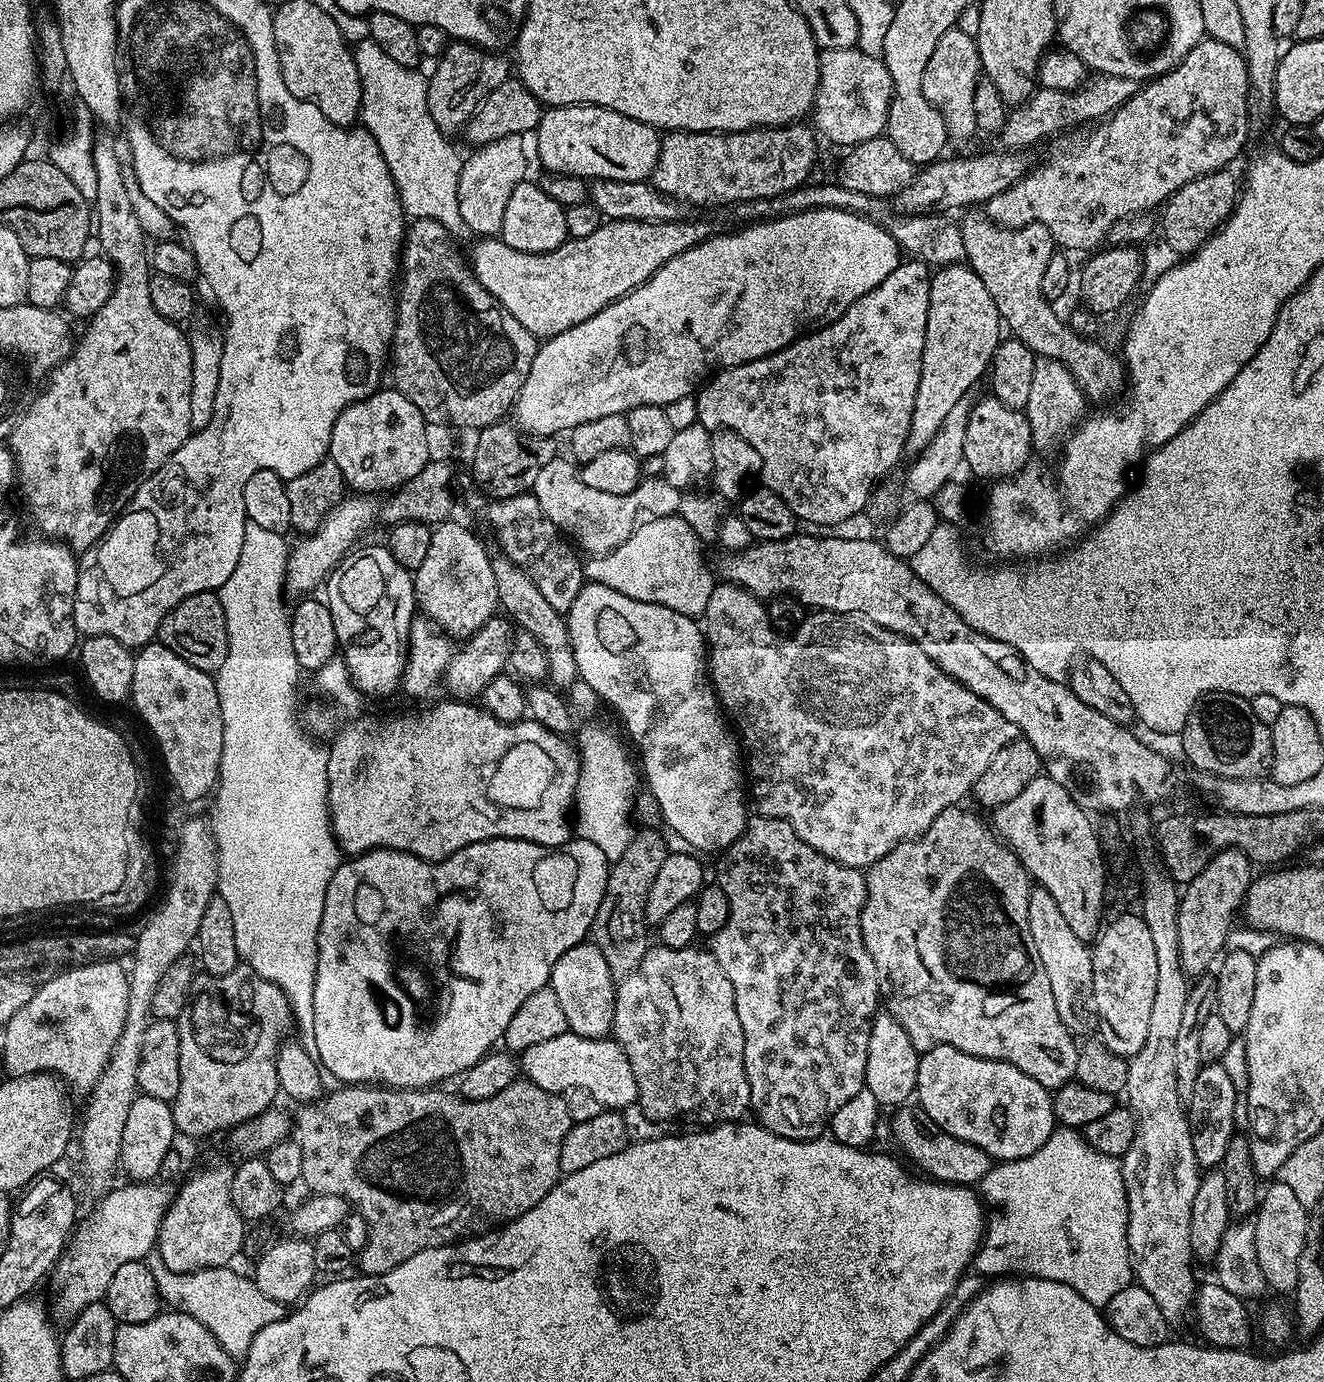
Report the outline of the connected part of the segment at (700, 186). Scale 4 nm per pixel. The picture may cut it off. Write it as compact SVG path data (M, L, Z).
M804 122L745 132L668 132L660 141L658 166L652 171L650 183L688 206L733 206L748 199L774 198L809 179L816 164L816 140L817 133Z

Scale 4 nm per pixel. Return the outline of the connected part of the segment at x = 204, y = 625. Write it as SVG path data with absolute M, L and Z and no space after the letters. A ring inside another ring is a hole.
M203 592L178 602L178 606L174 606L174 610L170 610L166 618L162 618L158 642L174 650L174 654L190 662L190 666L198 666L198 670L209 674L217 672L222 662L226 662L228 649L226 614L222 614L222 602L219 595L216 592Z

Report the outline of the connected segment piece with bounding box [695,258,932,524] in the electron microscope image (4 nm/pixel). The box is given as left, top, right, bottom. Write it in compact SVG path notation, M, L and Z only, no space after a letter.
M905 259L896 267L894 274L886 278L886 282L874 286L870 294L862 294L862 298L858 298L858 302L854 302L854 306L850 306L846 314L839 316L827 328L815 329L797 338L793 344L788 344L782 350L758 358L754 362L746 362L733 368L722 368L695 393L698 423L709 430L729 428L734 434L746 438L746 442L750 442L750 446L754 446L754 450L758 450L760 455L759 479L763 487L778 494L782 501L790 506L797 521L804 523L805 520L808 524L840 524L843 520L858 515L859 512L861 515L868 507L868 499L872 497L873 488L895 469L892 467L896 463L897 465L901 463L900 455L905 455L908 445L910 418L914 418L918 378L922 374L922 350L926 338L926 318L930 310L931 285L929 265L921 259Z

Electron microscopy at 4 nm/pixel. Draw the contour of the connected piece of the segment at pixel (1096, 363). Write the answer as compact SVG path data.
M980 210L963 213L959 228L964 243L965 261L968 267L982 278L994 306L998 306L1003 327L1008 328L1015 339L1021 340L1037 356L1054 358L1062 362L1074 374L1074 382L1092 400L1112 400L1126 388L1126 368L1121 357L1103 348L1096 338L1080 336L1067 327L1055 312L1053 305L1042 298L1040 287L1046 276L1046 268L1054 253L1054 241L1050 230L1041 224L1027 224L1021 228L1001 228L993 224Z

